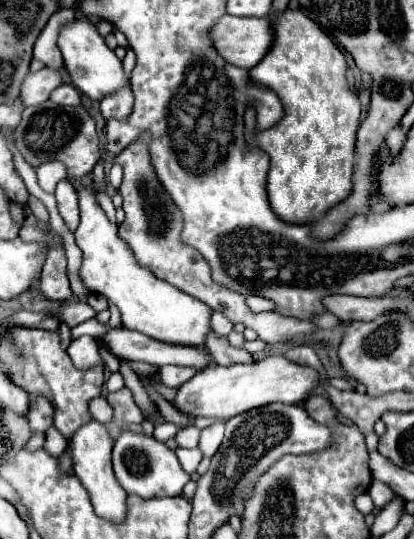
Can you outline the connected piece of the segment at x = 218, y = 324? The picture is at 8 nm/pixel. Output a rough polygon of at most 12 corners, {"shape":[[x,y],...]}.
{"shape":[[218,311],[212,313],[213,331],[227,337],[233,324]]}

